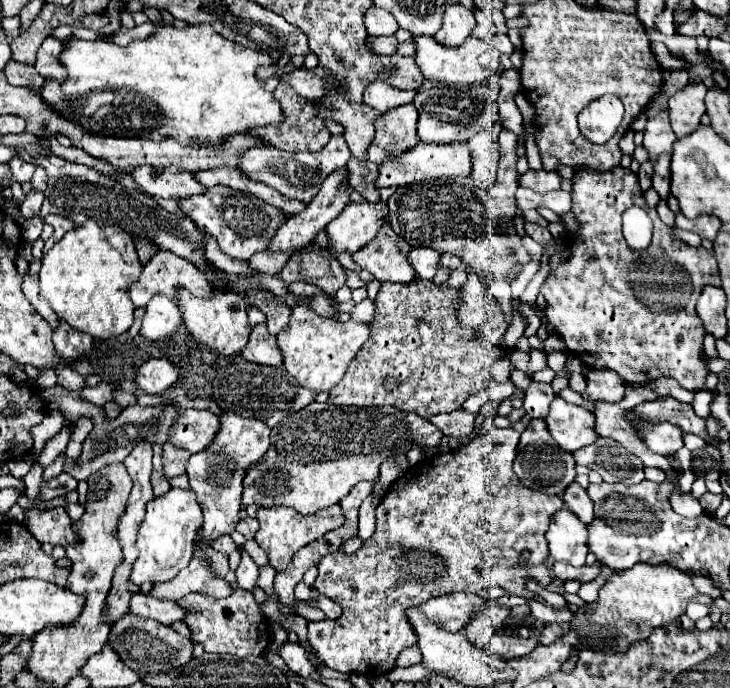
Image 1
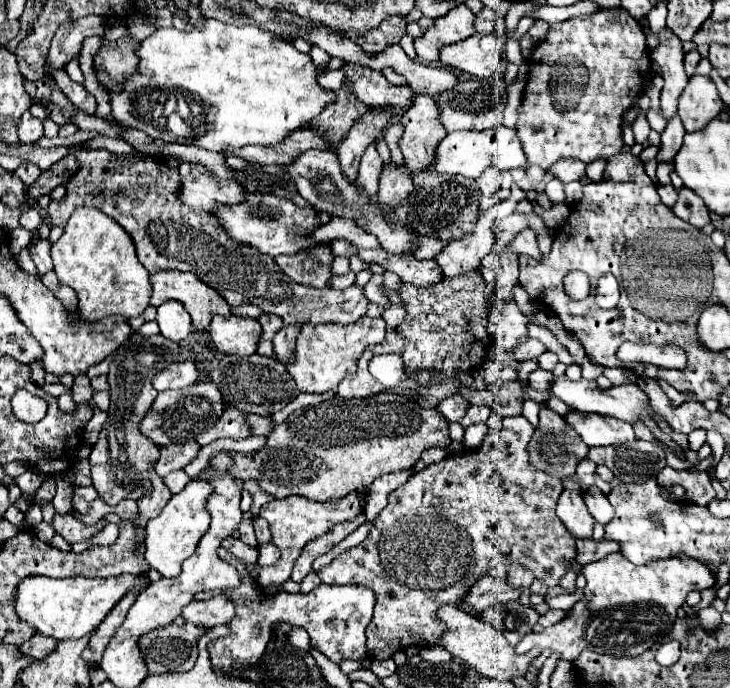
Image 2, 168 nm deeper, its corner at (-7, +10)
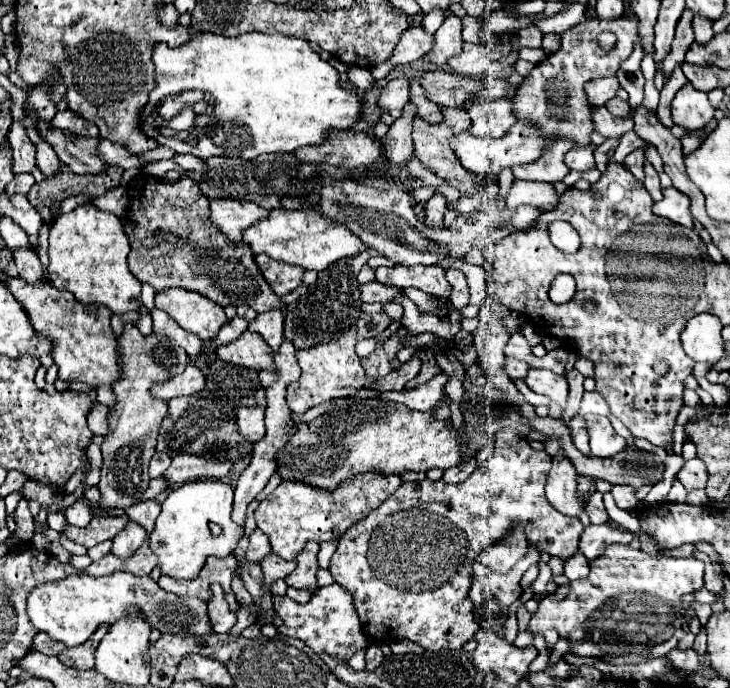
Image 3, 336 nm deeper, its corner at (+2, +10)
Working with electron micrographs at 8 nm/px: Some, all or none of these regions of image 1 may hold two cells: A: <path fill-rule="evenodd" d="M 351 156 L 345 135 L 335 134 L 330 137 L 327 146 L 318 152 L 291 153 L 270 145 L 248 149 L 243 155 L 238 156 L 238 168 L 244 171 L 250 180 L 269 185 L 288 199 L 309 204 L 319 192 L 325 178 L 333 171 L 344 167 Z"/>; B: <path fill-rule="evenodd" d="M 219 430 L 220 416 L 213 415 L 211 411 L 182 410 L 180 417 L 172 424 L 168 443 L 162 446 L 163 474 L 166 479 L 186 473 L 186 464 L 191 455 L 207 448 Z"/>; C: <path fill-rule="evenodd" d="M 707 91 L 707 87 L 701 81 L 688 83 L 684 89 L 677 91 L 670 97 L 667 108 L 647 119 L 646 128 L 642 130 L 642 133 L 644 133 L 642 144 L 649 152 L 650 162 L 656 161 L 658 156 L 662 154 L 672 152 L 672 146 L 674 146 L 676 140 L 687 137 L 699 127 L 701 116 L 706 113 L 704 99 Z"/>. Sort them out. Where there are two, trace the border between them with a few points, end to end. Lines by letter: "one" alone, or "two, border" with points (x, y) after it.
A: one
B: two, border (168, 442), (180, 446), (192, 453)
C: two, border (667, 107), (670, 129), (677, 139)

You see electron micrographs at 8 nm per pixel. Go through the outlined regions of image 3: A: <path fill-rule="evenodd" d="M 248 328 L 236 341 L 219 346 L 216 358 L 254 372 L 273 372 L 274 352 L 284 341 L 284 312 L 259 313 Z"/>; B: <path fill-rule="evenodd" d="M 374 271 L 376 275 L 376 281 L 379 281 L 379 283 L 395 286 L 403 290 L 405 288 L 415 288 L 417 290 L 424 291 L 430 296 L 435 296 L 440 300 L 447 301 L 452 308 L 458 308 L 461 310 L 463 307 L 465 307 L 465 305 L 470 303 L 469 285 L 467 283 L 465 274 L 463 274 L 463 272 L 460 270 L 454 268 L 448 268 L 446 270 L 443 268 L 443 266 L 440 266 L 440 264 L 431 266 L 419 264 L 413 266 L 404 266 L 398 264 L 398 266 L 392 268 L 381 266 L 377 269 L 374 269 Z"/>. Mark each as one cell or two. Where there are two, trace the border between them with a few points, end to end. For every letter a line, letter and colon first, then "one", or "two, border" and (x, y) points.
A: two, border (248, 330), (257, 333), (274, 351)
B: two, border (446, 270), (445, 277), (451, 288), (448, 300)

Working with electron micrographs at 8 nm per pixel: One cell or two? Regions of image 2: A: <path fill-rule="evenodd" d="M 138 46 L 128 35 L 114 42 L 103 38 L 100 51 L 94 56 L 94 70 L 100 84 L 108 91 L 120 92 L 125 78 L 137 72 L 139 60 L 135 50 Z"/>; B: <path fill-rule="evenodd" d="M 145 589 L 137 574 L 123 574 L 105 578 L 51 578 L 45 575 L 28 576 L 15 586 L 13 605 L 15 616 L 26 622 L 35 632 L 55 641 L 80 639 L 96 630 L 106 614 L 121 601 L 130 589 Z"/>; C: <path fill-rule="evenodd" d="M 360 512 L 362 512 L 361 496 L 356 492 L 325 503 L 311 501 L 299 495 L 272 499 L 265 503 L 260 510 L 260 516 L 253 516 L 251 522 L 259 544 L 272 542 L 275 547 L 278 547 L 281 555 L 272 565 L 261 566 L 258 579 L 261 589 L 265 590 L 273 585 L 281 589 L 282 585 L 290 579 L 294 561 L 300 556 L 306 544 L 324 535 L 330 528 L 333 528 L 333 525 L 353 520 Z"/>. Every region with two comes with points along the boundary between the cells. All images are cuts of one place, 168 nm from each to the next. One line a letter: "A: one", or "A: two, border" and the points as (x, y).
A: one
B: one
C: two, border (260, 516), (268, 525), (271, 541)

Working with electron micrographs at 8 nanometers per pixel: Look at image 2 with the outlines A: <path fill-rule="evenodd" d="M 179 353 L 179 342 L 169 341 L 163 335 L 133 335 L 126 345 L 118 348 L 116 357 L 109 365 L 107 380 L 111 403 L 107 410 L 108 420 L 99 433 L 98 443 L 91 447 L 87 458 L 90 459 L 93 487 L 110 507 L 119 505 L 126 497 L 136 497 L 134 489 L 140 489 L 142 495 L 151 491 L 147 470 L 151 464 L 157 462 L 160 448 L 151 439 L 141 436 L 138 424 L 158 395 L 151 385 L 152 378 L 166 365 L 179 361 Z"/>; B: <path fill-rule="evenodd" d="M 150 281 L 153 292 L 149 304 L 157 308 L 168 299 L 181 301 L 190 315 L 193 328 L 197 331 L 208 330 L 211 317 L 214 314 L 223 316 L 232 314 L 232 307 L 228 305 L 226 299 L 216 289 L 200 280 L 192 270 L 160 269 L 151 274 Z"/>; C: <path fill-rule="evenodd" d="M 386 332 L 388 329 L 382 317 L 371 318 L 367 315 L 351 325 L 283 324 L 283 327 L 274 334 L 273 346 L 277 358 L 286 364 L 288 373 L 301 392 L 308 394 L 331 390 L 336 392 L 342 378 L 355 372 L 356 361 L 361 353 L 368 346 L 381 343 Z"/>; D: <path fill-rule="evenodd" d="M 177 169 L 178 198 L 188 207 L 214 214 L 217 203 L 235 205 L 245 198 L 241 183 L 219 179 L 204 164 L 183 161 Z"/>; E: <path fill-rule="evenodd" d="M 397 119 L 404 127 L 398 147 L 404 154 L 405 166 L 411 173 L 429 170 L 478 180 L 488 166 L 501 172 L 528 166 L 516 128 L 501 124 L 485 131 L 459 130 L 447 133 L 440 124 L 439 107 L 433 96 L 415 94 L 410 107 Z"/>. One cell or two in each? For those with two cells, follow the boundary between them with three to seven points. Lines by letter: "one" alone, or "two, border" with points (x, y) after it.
A: one
B: one
C: two, border (301, 324), (294, 342), (292, 356), (286, 364)
D: one
E: two, border (447, 134), (434, 146), (434, 158), (426, 167), (427, 169)

